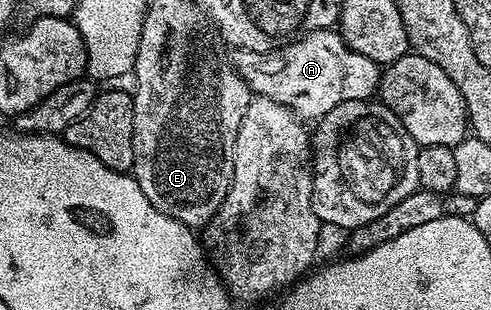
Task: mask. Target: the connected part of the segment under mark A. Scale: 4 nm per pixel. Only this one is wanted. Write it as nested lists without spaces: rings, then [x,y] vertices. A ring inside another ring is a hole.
[[[333,28],[298,36],[296,40],[269,52],[238,51],[236,56],[235,67],[245,79],[250,93],[287,106],[305,122],[320,120],[343,102],[370,99],[381,82],[382,69],[379,65],[351,50],[340,31]]]

